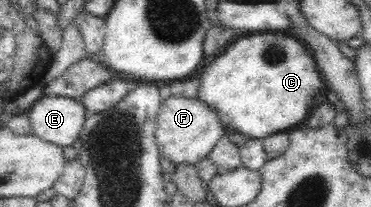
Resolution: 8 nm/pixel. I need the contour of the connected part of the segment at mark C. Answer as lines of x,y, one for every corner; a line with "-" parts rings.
270,31
240,35
204,63
197,75
200,79
197,98
216,112
227,134
239,132
248,138
258,139
282,132
306,120
316,104
314,98
320,94
324,85
315,58
312,58
312,54
302,46
300,40
290,36
270,34

